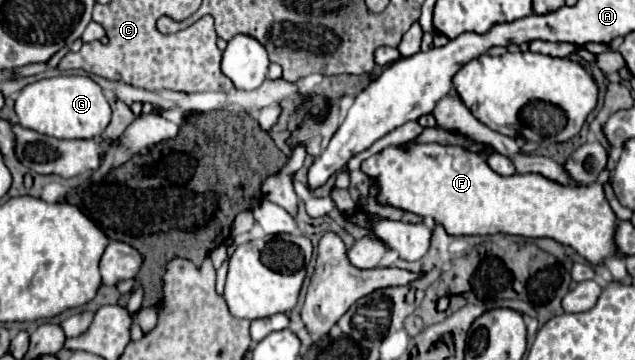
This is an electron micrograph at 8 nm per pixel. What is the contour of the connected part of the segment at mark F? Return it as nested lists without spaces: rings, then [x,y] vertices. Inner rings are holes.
[[[406,142],[398,146],[384,148],[382,152],[366,158],[362,162],[362,172],[376,182],[378,188],[378,204],[388,204],[400,208],[404,212],[412,212],[418,216],[430,216],[434,222],[442,224],[446,234],[450,236],[468,236],[468,234],[518,234],[528,238],[554,238],[560,244],[572,246],[582,258],[590,264],[598,264],[608,256],[616,254],[614,246],[614,232],[616,232],[616,214],[612,212],[606,196],[604,196],[604,182],[610,178],[610,172],[604,170],[600,178],[590,186],[564,186],[552,180],[546,180],[538,174],[514,174],[514,176],[500,176],[496,174],[486,160],[470,152],[462,146],[450,144],[416,144]]]

